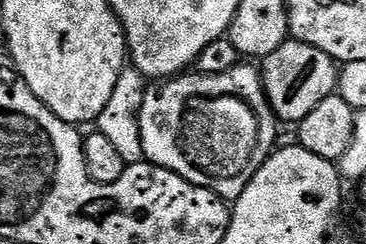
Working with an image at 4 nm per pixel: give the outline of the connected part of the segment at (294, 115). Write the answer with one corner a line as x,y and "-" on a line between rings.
289,38
274,53
263,56
258,70
262,80
262,95
268,98
267,106
281,124
298,125
321,101
326,101
337,90
338,64
322,49
299,43

